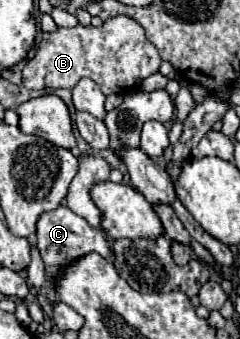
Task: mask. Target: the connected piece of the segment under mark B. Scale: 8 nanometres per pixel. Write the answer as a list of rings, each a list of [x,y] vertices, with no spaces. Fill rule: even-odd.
[[[128,16],[106,20],[100,28],[82,26],[58,28],[58,32],[44,32],[36,54],[22,70],[22,84],[28,90],[68,88],[72,90],[80,78],[94,80],[100,90],[108,94],[128,94],[140,88],[142,80],[160,68],[160,54],[146,38],[142,26]]]

